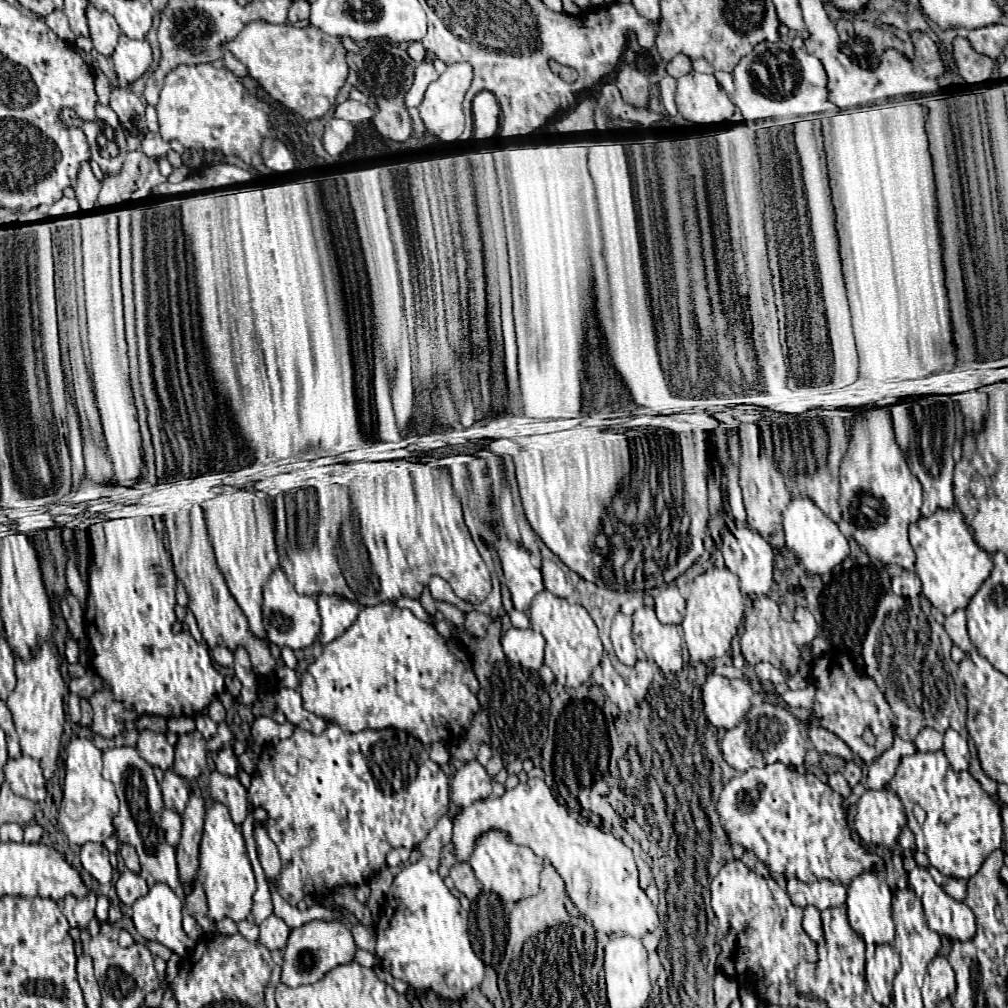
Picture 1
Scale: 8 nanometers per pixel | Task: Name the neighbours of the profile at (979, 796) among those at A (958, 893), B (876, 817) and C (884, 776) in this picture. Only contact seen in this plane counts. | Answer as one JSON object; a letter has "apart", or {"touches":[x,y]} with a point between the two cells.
{"A":{"touches":[947,874]},"B":{"touches":[901,803]},"C":{"touches":[898,767]}}

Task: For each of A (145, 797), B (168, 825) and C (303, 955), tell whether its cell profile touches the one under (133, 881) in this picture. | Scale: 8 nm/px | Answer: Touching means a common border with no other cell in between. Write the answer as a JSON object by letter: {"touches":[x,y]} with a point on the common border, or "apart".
{"A":{"touches":[144,880]},"B":"apart","C":"apart"}

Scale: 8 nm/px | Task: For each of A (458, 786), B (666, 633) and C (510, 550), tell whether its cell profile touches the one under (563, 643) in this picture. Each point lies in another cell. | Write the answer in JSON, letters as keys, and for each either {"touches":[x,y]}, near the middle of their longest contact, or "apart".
{"A":"apart","B":"apart","C":{"touches":[532,599]}}

